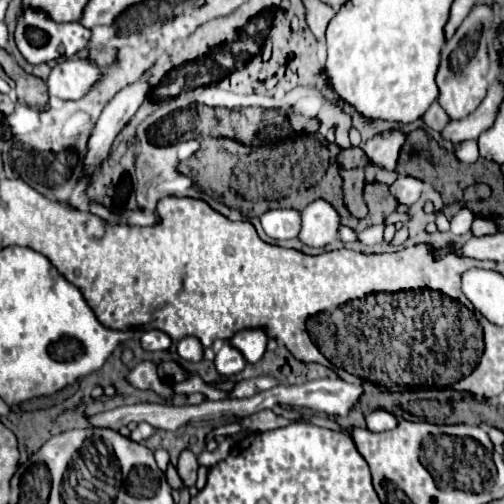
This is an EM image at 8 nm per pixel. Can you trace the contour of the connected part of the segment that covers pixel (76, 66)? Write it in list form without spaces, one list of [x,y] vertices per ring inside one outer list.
[[[66,59],[52,67],[48,75],[48,93],[58,99],[80,99],[98,79],[98,67],[88,59]]]

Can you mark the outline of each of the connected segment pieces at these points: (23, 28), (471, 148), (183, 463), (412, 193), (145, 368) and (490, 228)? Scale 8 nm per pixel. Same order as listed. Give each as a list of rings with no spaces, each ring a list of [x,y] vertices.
[[[24,11],[24,15],[18,17],[16,21],[16,45],[22,53],[22,57],[36,65],[36,63],[50,63],[60,57],[72,57],[78,51],[88,47],[88,41],[92,37],[92,31],[86,29],[79,22],[52,23],[52,19],[44,19],[44,15],[36,15],[34,11]]]
[[[464,141],[454,145],[456,147],[456,157],[464,163],[476,163],[478,159],[478,143],[476,141]]]
[[[182,451],[180,459],[178,459],[178,475],[184,483],[184,487],[192,487],[196,485],[196,471],[198,471],[200,463],[198,457],[192,451]]]
[[[398,177],[396,183],[390,185],[390,193],[396,197],[396,201],[400,205],[412,207],[420,199],[422,187],[424,187],[424,183],[420,179],[414,179],[414,177]]]
[[[142,361],[138,363],[136,367],[132,367],[126,375],[126,381],[132,385],[132,387],[138,387],[138,389],[150,389],[162,397],[172,397],[174,391],[170,385],[162,383],[158,373],[156,373],[156,363],[152,361]]]
[[[474,219],[472,223],[472,235],[482,237],[482,235],[494,235],[498,231],[496,223],[490,219]]]

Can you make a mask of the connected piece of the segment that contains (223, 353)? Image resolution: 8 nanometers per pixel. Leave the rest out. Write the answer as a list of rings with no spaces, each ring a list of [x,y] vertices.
[[[224,343],[222,349],[216,353],[214,365],[220,375],[230,377],[230,375],[240,373],[246,363],[244,363],[244,357],[240,355],[240,351],[232,351],[232,347],[228,347],[228,343]]]

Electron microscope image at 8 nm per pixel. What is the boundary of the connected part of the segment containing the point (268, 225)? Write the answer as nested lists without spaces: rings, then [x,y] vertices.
[[[274,209],[260,217],[262,229],[272,239],[294,239],[300,229],[300,215],[294,209]]]

